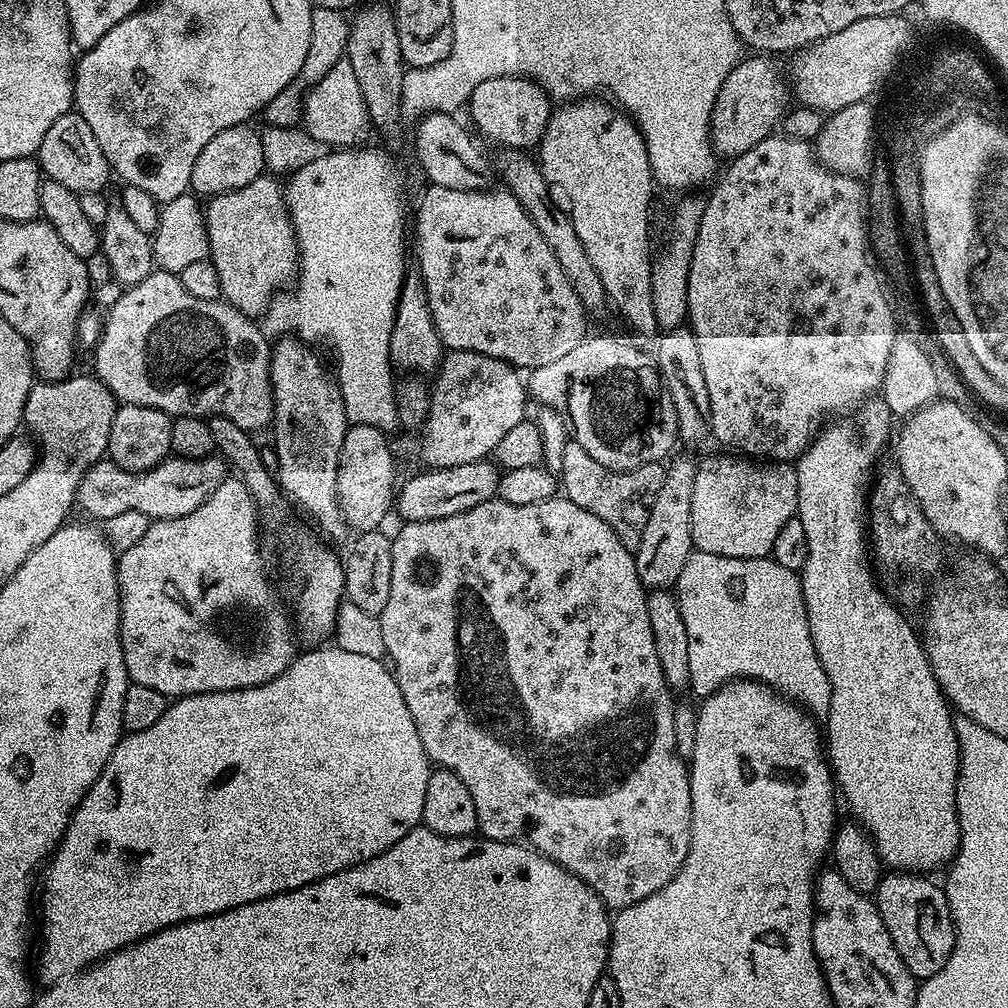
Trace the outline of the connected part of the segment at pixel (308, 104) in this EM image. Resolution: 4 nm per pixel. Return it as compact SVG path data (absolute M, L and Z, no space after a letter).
M347 58L336 62L322 80L308 88L302 103L301 125L310 136L332 148L356 146L367 138L368 132L370 136L371 120L358 87L358 78Z

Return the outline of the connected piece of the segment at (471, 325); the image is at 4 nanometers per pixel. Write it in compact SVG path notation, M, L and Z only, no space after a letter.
M437 184L425 187L424 197L416 208L416 264L418 275L426 286L426 298L430 306L430 314L434 326L440 335L441 345L454 352L481 352L490 358L498 358L511 364L517 370L531 370L538 366L546 366L549 362L558 362L569 350L574 350L578 342L586 339L584 332L584 316L586 309L578 294L570 286L566 274L562 274L562 266L558 266L558 258L554 258L554 250L546 246L546 238L538 234L538 226L522 210L518 198L503 186L489 187L487 190L467 192L466 190L446 190L446 186Z

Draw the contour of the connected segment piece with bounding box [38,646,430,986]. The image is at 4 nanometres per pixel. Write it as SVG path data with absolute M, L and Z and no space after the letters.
M328 646L308 650L312 652L301 651L291 666L270 682L238 690L197 692L194 696L179 697L169 703L166 714L162 714L150 730L121 735L102 774L98 774L90 790L81 798L80 805L72 811L72 821L43 869L44 893L38 896L38 912L40 908L40 972L44 975L45 985L51 986L67 976L75 976L111 952L128 948L163 928L234 910L312 884L350 866L358 866L394 846L394 842L410 834L410 830L421 827L430 761L391 667L383 659L350 654L335 646L324 647Z

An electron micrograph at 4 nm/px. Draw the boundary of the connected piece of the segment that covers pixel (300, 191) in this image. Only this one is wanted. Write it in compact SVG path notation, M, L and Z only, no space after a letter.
M364 148L361 152L338 152L331 150L324 158L315 159L291 173L287 177L284 188L284 202L288 205L288 216L296 231L296 251L298 253L298 279L295 281L296 297L293 300L273 299L268 311L262 317L265 336L277 337L279 334L295 334L309 346L324 343L332 347L336 355L335 375L338 377L338 394L344 399L344 413L348 416L349 425L366 424L380 428L385 434L401 427L396 413L396 384L392 380L394 365L390 356L390 334L396 317L396 307L400 291L404 285L406 269L404 269L404 208L400 205L400 180L396 177L396 168L387 156L387 151L379 152L376 148Z

